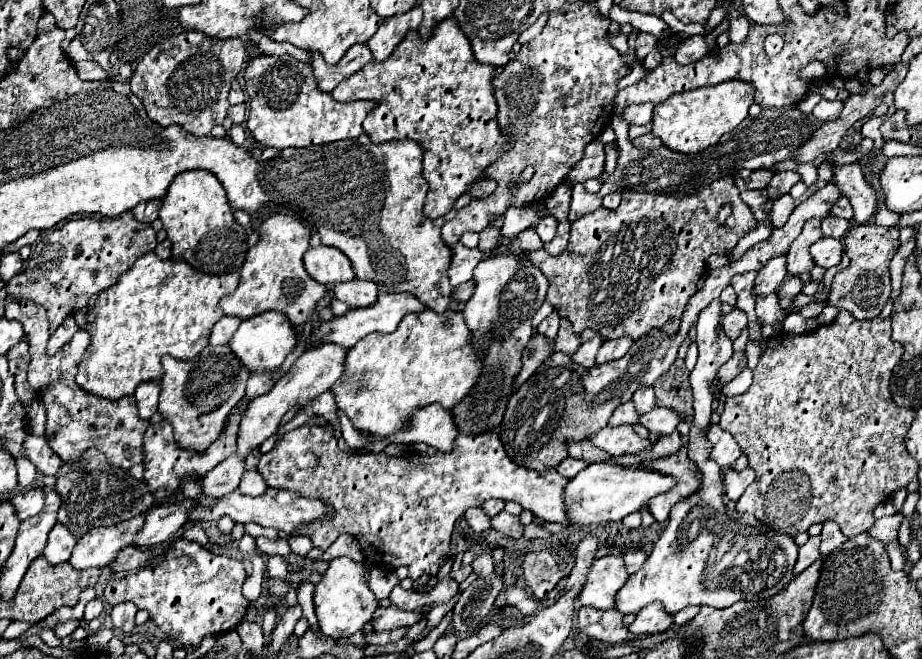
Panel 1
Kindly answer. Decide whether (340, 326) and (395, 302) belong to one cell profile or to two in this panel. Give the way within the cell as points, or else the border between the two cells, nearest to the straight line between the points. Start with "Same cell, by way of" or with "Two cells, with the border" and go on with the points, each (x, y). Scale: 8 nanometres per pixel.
Same cell, by way of (369, 314)

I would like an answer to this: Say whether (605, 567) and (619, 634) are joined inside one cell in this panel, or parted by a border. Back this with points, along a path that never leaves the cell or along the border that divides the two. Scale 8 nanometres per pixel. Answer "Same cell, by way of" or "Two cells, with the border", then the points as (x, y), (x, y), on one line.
Two cells, with the border (579, 606), (596, 607), (597, 609), (604, 610), (615, 608)

